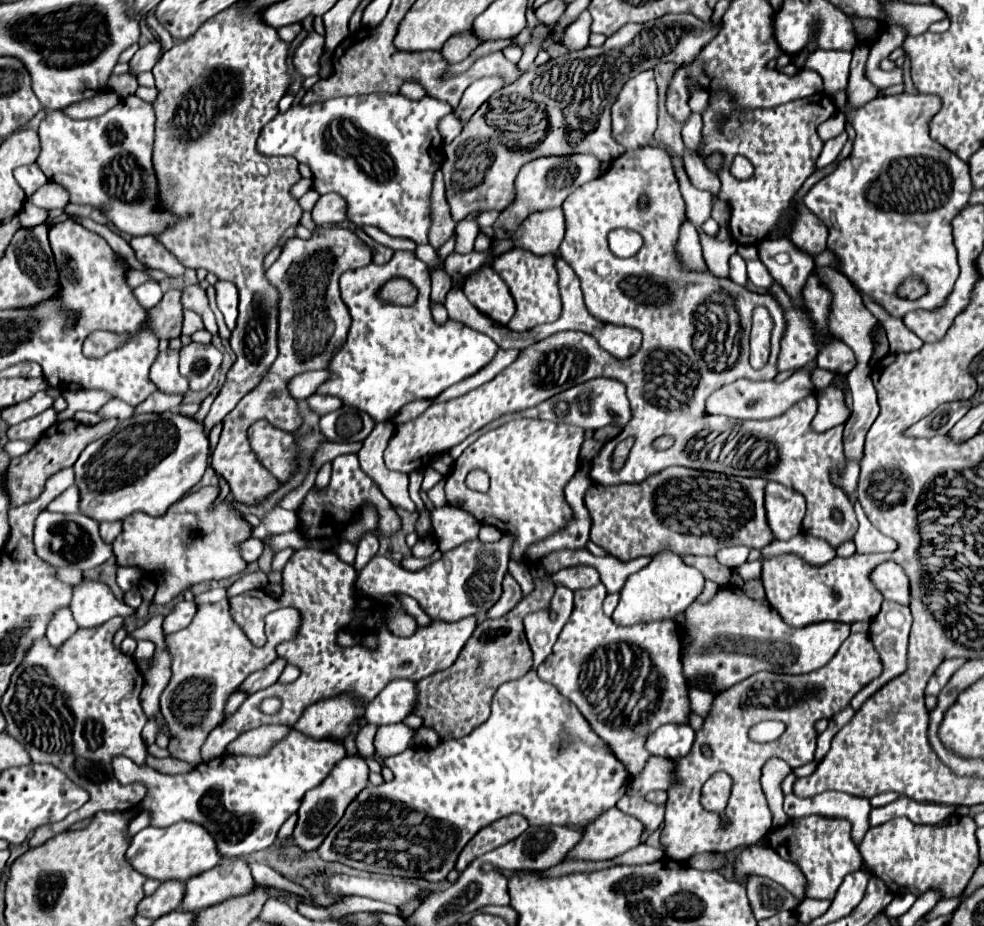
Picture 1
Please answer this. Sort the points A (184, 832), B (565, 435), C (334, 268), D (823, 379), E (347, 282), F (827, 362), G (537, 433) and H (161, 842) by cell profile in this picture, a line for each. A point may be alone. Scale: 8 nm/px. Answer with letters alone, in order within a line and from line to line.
A H
B G
C
D
E
F

